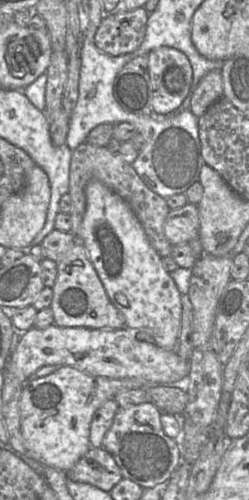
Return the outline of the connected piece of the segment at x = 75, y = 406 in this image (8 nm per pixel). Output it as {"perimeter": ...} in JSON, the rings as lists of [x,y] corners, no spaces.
{"perimeter":[[[61,366],[53,373],[43,377],[33,377],[24,384],[20,399],[21,429],[26,446],[32,458],[44,466],[69,471],[91,448],[90,424],[95,411],[108,399],[130,389],[147,389],[159,385],[143,378],[107,378],[92,376],[72,366]]]}

